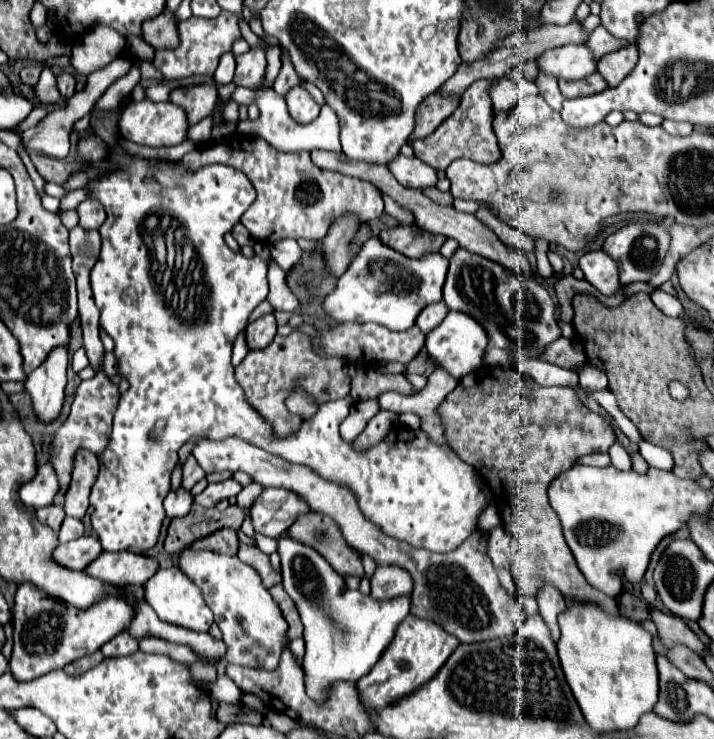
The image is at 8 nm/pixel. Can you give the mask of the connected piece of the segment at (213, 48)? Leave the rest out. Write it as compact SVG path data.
M222 11L216 19L202 19L202 17L190 17L178 25L180 33L180 45L176 49L162 49L156 51L154 57L154 67L166 77L166 79L180 79L188 75L204 75L204 77L214 77L214 69L218 67L218 59L222 53L232 51L234 41L238 41L240 35L240 25L238 25L238 15L227 11Z

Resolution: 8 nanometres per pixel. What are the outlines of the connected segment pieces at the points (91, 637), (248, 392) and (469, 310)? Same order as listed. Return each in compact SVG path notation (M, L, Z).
M20 585L16 593L16 605L12 609L12 627L14 627L14 649L10 657L10 673L16 681L30 681L42 677L54 669L84 657L86 653L96 653L106 641L128 629L132 619L132 599L140 599L144 587L128 585L126 599L104 599L92 605L86 611L78 611L62 601L44 597L32 585Z
M292 331L286 337L276 335L274 341L264 349L250 349L246 359L236 367L236 379L240 379L240 387L244 389L244 399L250 401L254 409L266 421L270 421L272 431L282 439L286 435L294 435L304 419L294 415L286 407L286 399L290 397L294 387L300 387L320 405L328 399L344 399L350 393L350 377L346 373L346 363L340 357L320 357L314 353L310 345L310 337L302 331Z
M456 249L450 257L450 269L444 283L444 301L448 309L460 311L476 319L492 345L502 349L520 349L528 357L536 357L548 343L562 335L556 323L556 305L536 275L518 275L496 261L466 249Z

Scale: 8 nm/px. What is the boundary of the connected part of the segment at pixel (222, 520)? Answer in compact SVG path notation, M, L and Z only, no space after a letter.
M194 503L188 515L176 517L170 523L164 549L166 553L178 553L180 549L188 547L194 539L206 537L206 533L214 533L214 529L222 529L222 527L240 529L248 511L250 509L240 505L230 505L226 511L218 511L218 509L206 509Z

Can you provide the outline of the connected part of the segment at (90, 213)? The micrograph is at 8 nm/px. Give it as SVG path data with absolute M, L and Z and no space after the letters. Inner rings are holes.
M94 199L82 201L76 211L78 211L78 217L80 217L78 225L84 227L84 229L98 229L106 219L106 213L104 213L102 205Z

